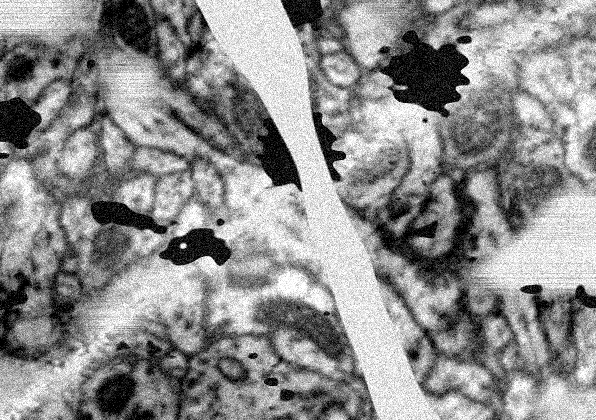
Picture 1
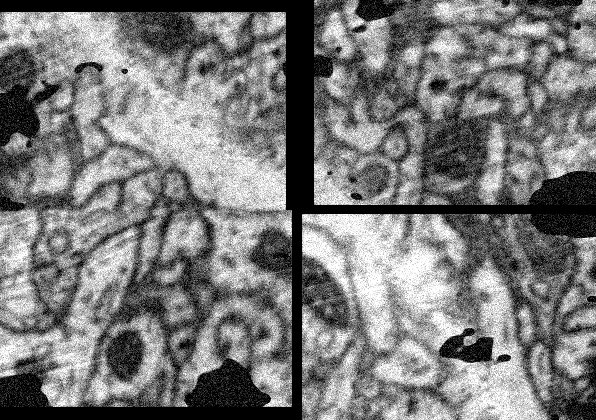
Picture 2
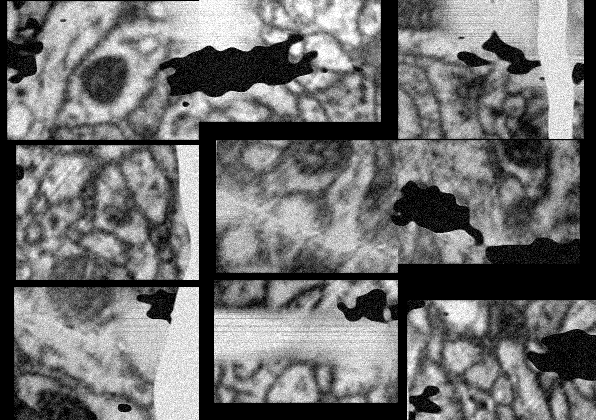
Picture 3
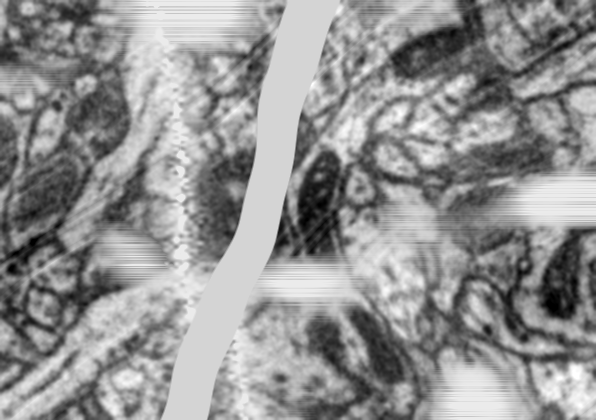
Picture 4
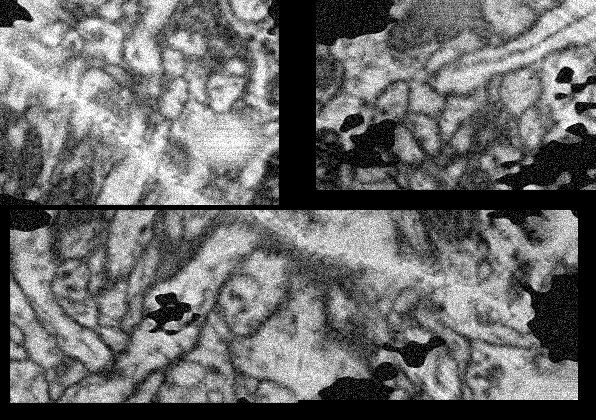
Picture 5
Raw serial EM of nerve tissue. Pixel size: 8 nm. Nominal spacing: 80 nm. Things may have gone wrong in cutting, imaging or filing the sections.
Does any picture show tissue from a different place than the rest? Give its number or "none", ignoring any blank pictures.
none

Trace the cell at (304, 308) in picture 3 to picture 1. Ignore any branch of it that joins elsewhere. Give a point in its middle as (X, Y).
(136, 196)

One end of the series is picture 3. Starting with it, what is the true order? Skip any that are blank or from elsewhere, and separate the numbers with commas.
3, 2, 1, 5, 4

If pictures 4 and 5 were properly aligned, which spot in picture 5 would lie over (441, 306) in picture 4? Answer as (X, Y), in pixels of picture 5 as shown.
(424, 292)

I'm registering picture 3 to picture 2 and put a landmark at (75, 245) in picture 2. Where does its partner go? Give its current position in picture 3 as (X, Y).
(266, 365)

